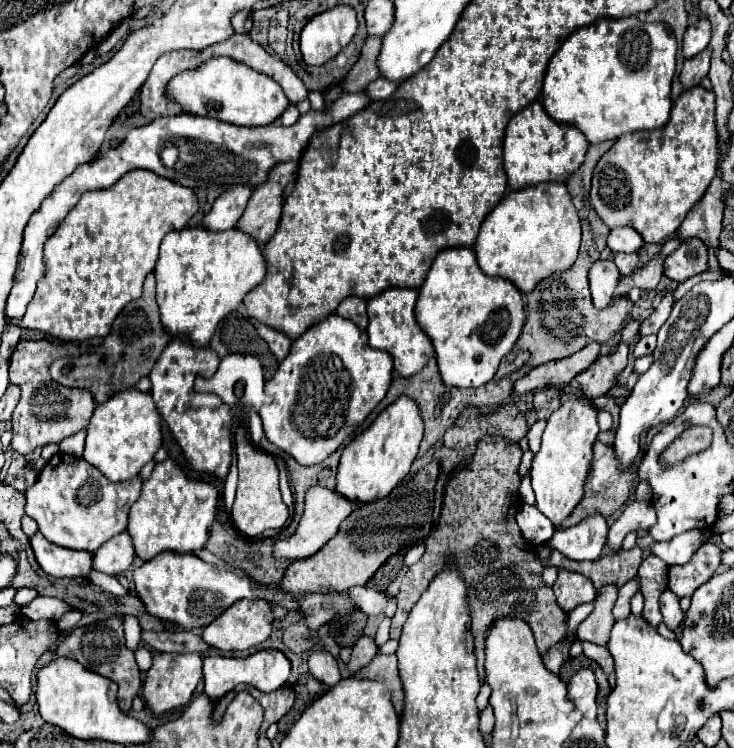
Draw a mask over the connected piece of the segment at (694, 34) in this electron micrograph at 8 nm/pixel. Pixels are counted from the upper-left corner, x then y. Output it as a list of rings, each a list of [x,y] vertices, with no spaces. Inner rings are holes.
[[[700,19],[696,25],[690,25],[684,33],[684,43],[682,43],[682,51],[686,59],[692,59],[694,55],[698,55],[700,51],[704,51],[704,47],[708,47],[710,41],[710,23],[708,19]]]

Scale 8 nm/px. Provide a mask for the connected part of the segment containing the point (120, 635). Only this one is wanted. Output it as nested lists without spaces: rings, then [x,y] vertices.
[[[108,617],[104,621],[96,621],[90,625],[76,627],[56,649],[58,655],[62,657],[72,657],[90,671],[112,679],[118,685],[118,703],[122,711],[128,711],[132,707],[132,699],[140,695],[142,691],[142,673],[134,661],[134,653],[126,647],[124,639],[124,627],[120,617]]]

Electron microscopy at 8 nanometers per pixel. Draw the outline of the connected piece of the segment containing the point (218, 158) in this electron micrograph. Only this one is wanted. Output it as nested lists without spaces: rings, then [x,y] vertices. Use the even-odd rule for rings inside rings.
[[[342,93],[332,103],[326,103],[322,111],[308,111],[306,115],[300,115],[300,119],[290,127],[284,127],[280,121],[274,121],[272,125],[266,125],[266,127],[240,127],[240,125],[232,125],[232,123],[208,119],[208,117],[174,115],[174,117],[154,119],[152,123],[148,123],[140,129],[130,129],[126,139],[118,147],[80,165],[72,177],[68,177],[68,179],[64,179],[64,183],[60,183],[60,187],[56,185],[52,195],[48,195],[48,199],[44,199],[44,203],[40,205],[36,215],[32,215],[32,219],[28,221],[28,225],[24,229],[24,243],[22,243],[22,251],[20,251],[18,271],[16,271],[14,285],[12,285],[8,303],[6,303],[6,317],[20,319],[26,313],[26,307],[36,291],[36,283],[44,275],[44,263],[42,263],[44,243],[56,231],[56,227],[64,221],[64,217],[70,213],[70,209],[78,203],[82,193],[94,191],[94,189],[108,189],[124,173],[132,171],[132,169],[150,169],[156,175],[162,175],[162,177],[176,181],[176,183],[190,187],[190,189],[228,187],[234,183],[250,183],[252,187],[256,187],[256,185],[264,183],[264,177],[268,177],[268,171],[276,163],[298,161],[302,151],[306,149],[310,137],[316,131],[348,119],[356,111],[364,109],[368,103],[370,101],[364,93],[356,93],[356,95]],[[170,145],[178,149],[178,161],[172,169],[168,169],[160,159],[160,153],[164,151],[164,147],[170,147]]]

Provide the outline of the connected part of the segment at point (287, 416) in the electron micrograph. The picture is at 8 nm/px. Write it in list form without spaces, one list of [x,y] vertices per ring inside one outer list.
[[[332,313],[292,341],[290,353],[278,365],[274,377],[264,385],[266,395],[274,397],[274,403],[260,409],[266,439],[282,451],[290,453],[300,465],[322,463],[384,399],[392,381],[392,369],[392,355],[388,355],[388,351],[376,351],[374,347],[370,347],[366,331],[356,327],[356,323],[352,323],[350,319]]]

